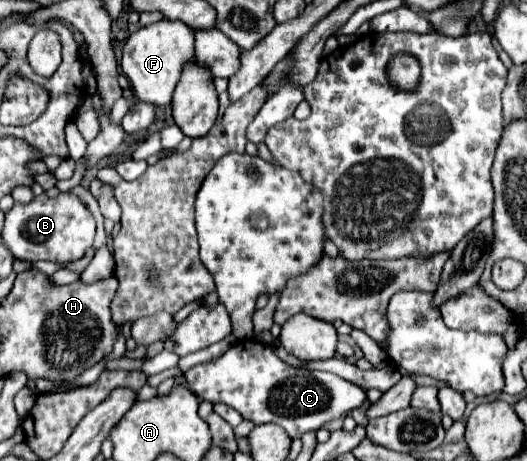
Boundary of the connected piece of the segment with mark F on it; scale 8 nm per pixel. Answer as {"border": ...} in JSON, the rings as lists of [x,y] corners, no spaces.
{"border":[[[158,21],[146,29],[132,33],[126,39],[122,51],[122,73],[128,77],[134,95],[154,107],[166,107],[172,103],[172,93],[180,81],[182,69],[194,63],[194,33],[182,21]]]}

